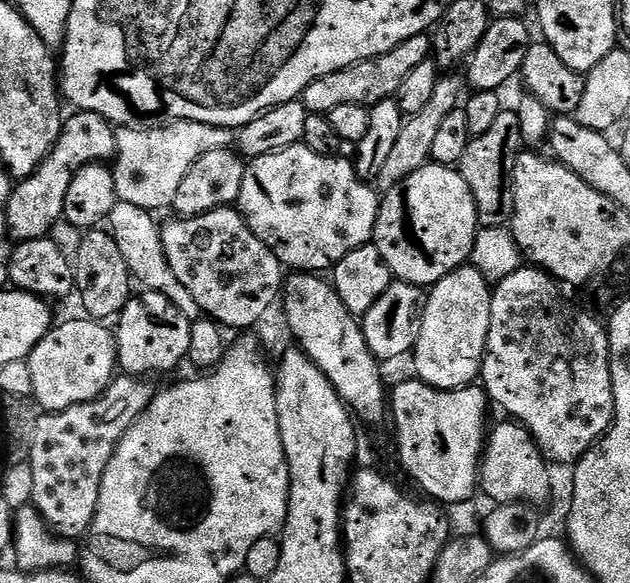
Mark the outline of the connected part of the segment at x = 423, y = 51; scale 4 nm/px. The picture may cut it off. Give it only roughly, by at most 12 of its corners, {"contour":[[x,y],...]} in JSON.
{"contour":[[430,33],[329,72],[303,90],[308,114],[395,98],[432,54]]}

